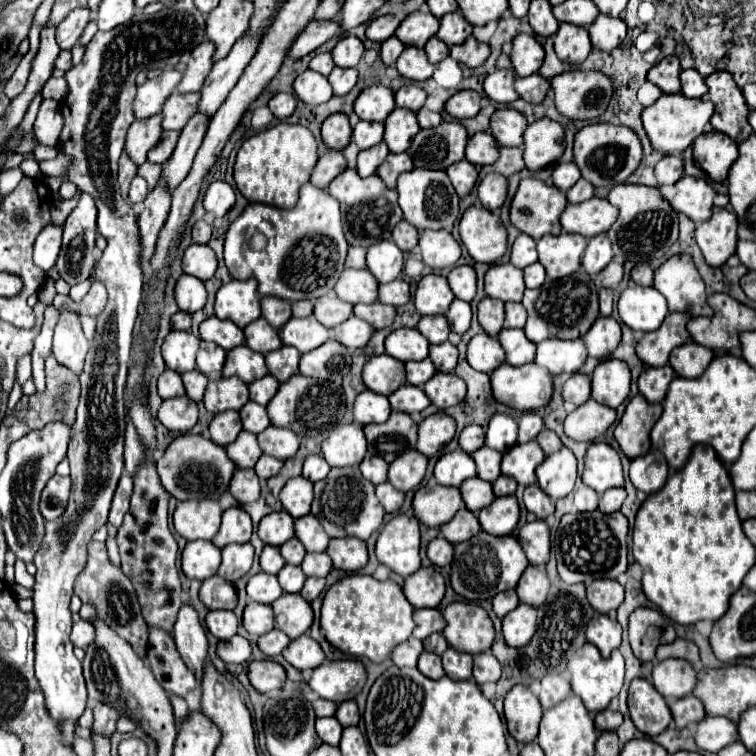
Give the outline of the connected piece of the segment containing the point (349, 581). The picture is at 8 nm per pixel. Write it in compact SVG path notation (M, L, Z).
M351 574L335 582L323 596L321 630L329 644L347 656L367 656L371 662L383 662L393 648L405 642L413 628L413 606L407 602L401 586L393 580L379 582L373 576Z

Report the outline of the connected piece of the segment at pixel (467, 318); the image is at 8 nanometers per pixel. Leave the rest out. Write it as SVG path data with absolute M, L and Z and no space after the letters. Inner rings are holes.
M459 298L453 300L449 312L447 312L447 320L449 320L449 326L451 326L451 332L455 334L465 334L469 330L469 324L471 324L471 306Z

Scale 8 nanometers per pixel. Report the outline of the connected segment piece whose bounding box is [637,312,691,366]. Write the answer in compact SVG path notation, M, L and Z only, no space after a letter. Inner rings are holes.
M687 312L667 314L665 322L657 330L643 334L637 344L637 356L649 366L665 366L671 350L685 344L689 338L689 332L685 328L689 318L691 316L687 316Z

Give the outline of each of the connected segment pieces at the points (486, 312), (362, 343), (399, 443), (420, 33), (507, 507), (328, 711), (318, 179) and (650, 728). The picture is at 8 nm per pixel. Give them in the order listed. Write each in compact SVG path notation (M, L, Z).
M483 298L479 302L479 312L477 312L479 324L481 328L489 334L489 336L497 336L503 328L503 302L501 300L493 300L493 298Z
M351 316L343 324L337 324L333 328L333 332L335 332L335 340L339 340L345 348L359 350L359 348L367 346L367 342L373 334L373 328L365 320L359 320L359 318Z
M393 412L383 424L367 424L365 436L369 442L369 452L391 464L403 452L415 450L417 424L409 414Z
M413 12L409 14L397 28L395 36L405 44L405 46L417 46L423 48L423 44L435 36L439 30L439 20L427 12Z
M515 496L495 498L479 512L481 528L491 536L509 536L519 522L519 504Z
M319 698L319 700L313 702L313 708L315 708L315 714L317 714L319 718L321 718L321 716L333 716L335 710L337 710L337 704L331 702L331 700Z
M329 150L325 156L319 158L313 174L311 174L311 184L317 188L327 188L335 176L339 176L347 168L347 162L341 152Z
M635 678L631 682L627 706L633 724L647 736L661 734L673 720L663 696L655 690L651 682L643 678Z

